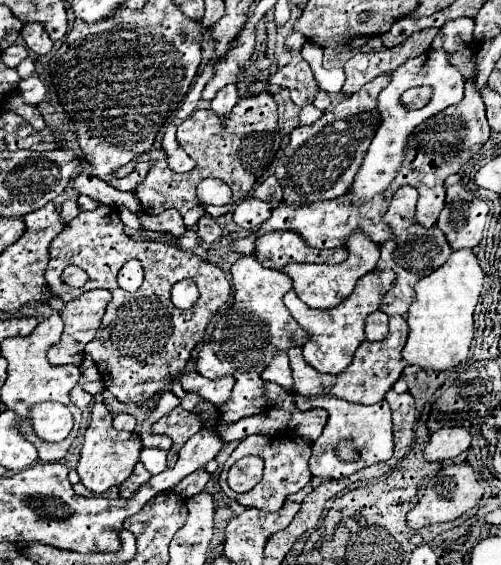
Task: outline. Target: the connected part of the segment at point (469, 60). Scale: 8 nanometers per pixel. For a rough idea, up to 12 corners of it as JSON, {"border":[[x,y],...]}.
{"border":[[474,19],[440,27],[432,47],[446,49],[466,79],[476,73]]}

